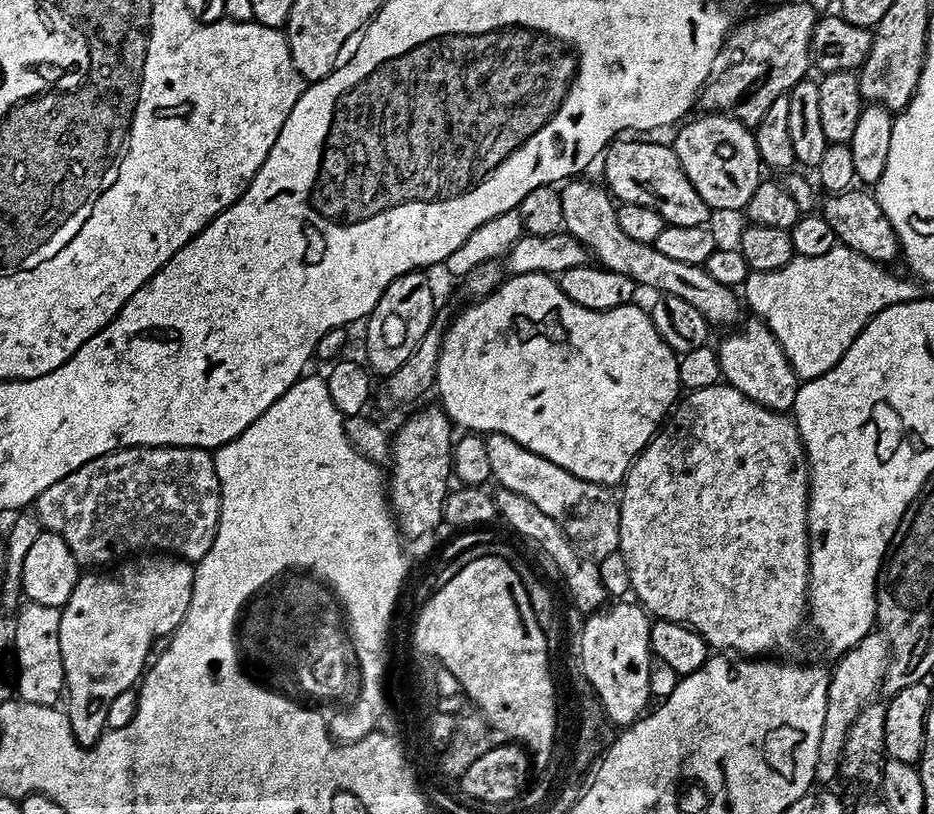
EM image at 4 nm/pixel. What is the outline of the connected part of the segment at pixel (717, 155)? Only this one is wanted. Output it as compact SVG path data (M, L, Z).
M723 112L700 115L704 116L679 125L680 133L676 136L674 147L682 170L686 178L690 178L690 186L698 190L702 202L706 202L709 209L747 209L750 194L758 190L762 179L762 165L753 129Z

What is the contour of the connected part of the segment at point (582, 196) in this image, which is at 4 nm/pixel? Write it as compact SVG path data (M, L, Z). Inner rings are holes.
M584 178L569 179L559 189L562 198L563 231L585 244L589 253L595 259L596 256L600 259L597 261L603 267L618 274L626 274L637 286L644 287L645 284L646 287L653 288L656 294L676 295L685 299L705 317L709 325L732 324L739 318L742 300L737 289L722 286L722 282L718 282L718 278L710 278L708 271L701 265L666 258L666 254L659 252L655 244L630 238L630 234L626 234L626 230L618 226L617 205L607 187L580 179Z

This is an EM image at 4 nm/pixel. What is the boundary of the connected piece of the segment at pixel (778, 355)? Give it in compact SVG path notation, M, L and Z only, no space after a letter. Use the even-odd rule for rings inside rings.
M756 318L749 321L741 332L730 333L718 344L721 377L731 388L746 394L746 398L771 408L773 412L787 413L794 406L801 381L767 324Z

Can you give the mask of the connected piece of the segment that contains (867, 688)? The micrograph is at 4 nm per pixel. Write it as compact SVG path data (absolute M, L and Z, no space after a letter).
M873 630L867 636L857 642L847 652L839 657L836 669L831 669L828 677L828 701L826 702L826 714L822 722L822 738L818 741L818 762L816 763L815 783L820 786L828 786L832 779L840 776L840 763L842 754L846 750L846 734L850 730L853 722L860 717L860 713L873 703L876 691L880 688L880 683L885 683L888 674L888 661L890 659L890 641L879 631Z

